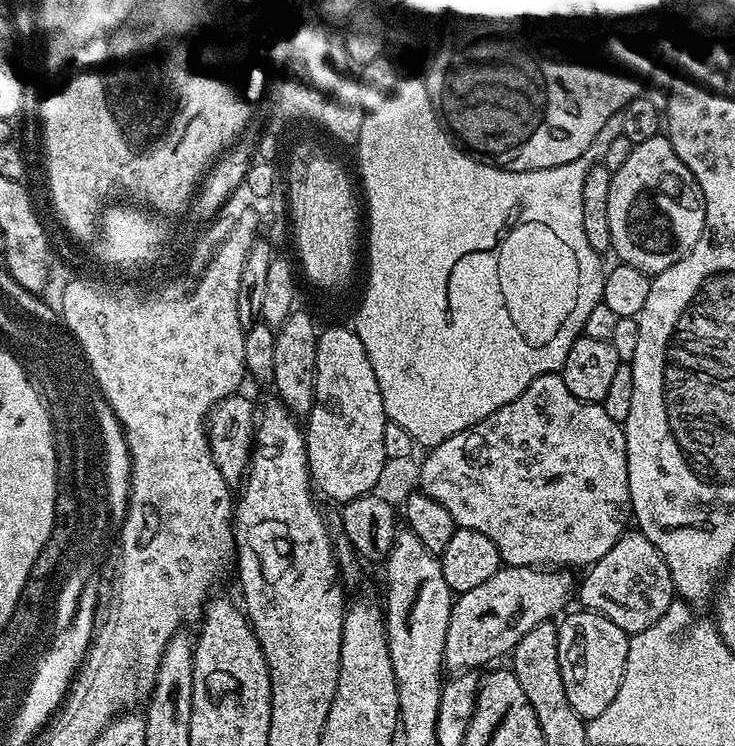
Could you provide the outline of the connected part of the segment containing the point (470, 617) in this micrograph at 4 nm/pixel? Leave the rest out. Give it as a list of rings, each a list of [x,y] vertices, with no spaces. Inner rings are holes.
[[[501,566],[493,576],[486,578],[482,586],[474,586],[474,590],[459,593],[453,599],[450,626],[446,630],[446,646],[444,647],[444,667],[449,673],[460,674],[465,670],[476,670],[479,664],[491,665],[500,655],[511,653],[521,637],[535,624],[543,620],[552,620],[555,612],[564,604],[568,595],[573,595],[574,580],[568,570],[537,570],[531,568],[510,568]]]

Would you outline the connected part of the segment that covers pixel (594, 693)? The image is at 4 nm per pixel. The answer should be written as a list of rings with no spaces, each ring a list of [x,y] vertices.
[[[579,610],[572,612],[564,621],[559,621],[558,666],[562,674],[562,686],[566,686],[566,698],[574,706],[577,714],[586,722],[598,718],[622,684],[622,674],[626,666],[629,633],[623,632],[610,618],[597,612]]]

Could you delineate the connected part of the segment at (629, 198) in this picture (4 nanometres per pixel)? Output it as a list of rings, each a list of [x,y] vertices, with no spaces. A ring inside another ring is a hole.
[[[661,134],[633,147],[630,158],[622,162],[617,172],[612,173],[610,182],[610,238],[611,251],[616,252],[617,261],[634,266],[638,270],[655,274],[674,266],[698,242],[704,229],[704,195],[687,166],[674,154],[674,146],[667,135]],[[669,188],[676,192],[676,204],[656,204],[660,200],[660,192]]]

